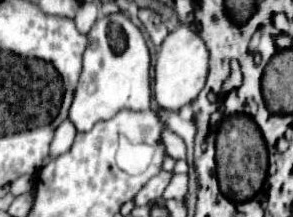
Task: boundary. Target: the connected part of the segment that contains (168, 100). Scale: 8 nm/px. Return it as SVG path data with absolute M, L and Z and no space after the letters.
M181 24L173 30L165 42L159 46L157 62L155 62L155 88L153 96L165 110L179 110L181 106L193 102L201 88L205 86L205 78L209 72L209 52L201 36L193 26Z

